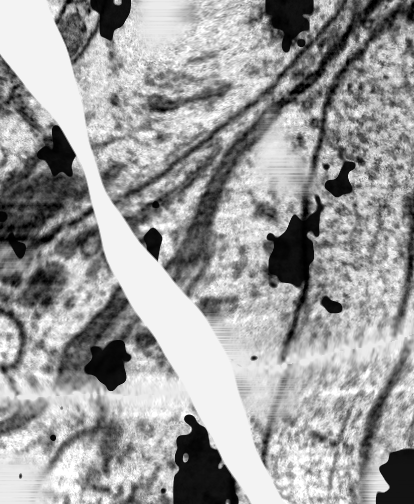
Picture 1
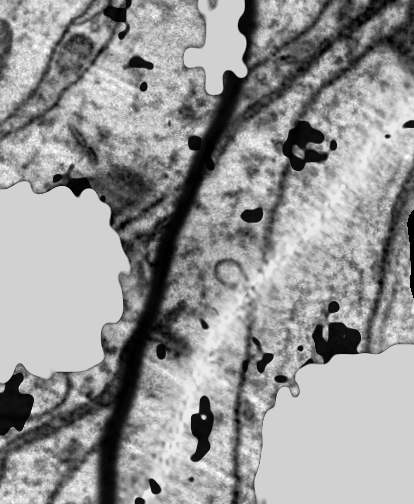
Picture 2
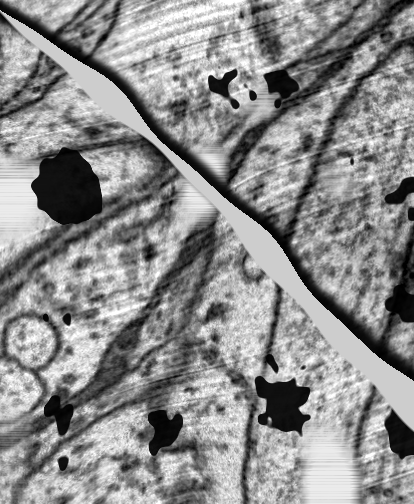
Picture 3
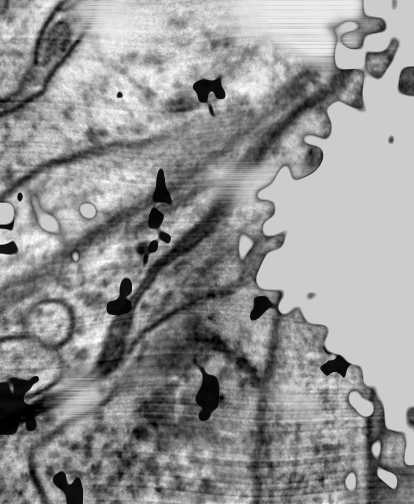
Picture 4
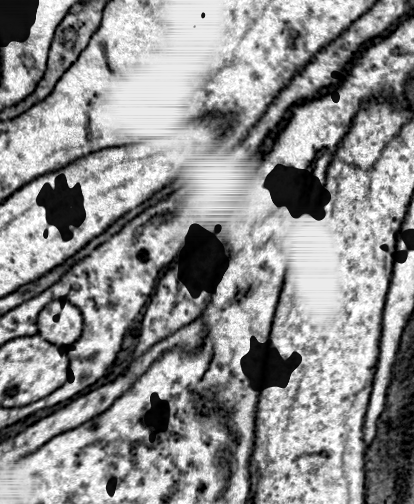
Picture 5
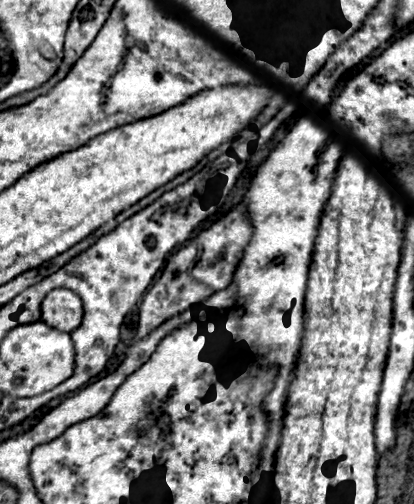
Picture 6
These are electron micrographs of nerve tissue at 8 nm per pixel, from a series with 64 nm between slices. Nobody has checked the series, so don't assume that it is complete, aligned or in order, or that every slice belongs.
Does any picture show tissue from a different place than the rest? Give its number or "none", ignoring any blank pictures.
none

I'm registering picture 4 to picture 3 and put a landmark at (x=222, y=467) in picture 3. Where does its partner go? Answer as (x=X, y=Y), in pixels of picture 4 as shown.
(x=224, y=462)

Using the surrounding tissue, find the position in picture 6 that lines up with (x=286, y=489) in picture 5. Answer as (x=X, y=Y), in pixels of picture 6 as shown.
(x=303, y=484)

